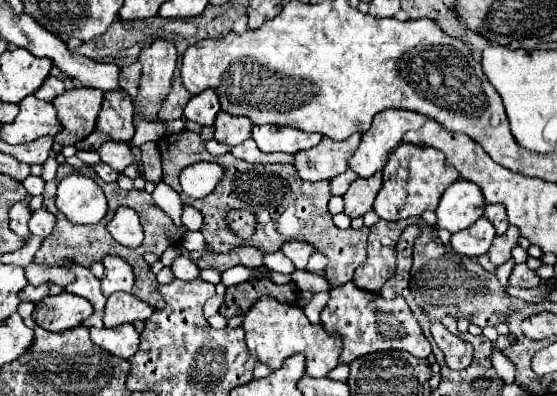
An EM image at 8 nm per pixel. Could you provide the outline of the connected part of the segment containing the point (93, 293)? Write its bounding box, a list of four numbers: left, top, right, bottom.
[65,264,105,328]

